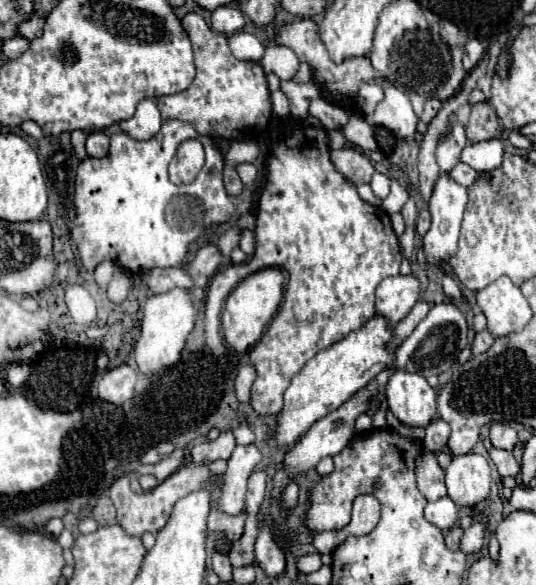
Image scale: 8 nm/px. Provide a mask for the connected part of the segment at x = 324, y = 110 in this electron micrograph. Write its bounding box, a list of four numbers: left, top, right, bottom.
[310,98,348,130]

